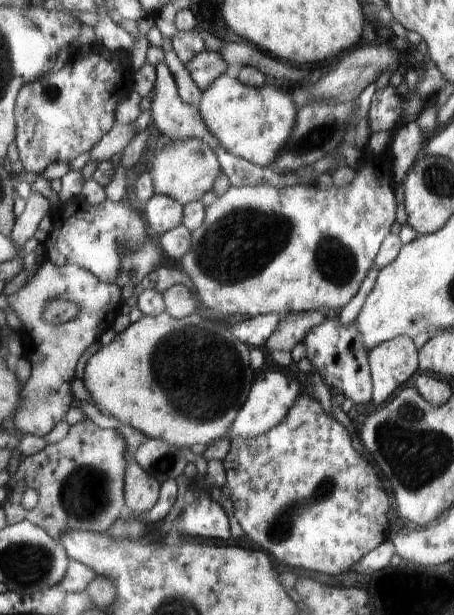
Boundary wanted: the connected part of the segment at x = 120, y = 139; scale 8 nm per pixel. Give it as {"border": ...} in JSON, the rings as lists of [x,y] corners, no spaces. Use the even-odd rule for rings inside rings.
{"border":[[[116,122],[110,132],[106,133],[106,136],[102,137],[102,140],[98,141],[96,147],[89,153],[91,160],[100,163],[111,159],[116,154],[121,154],[136,135],[133,123],[121,125]]]}

